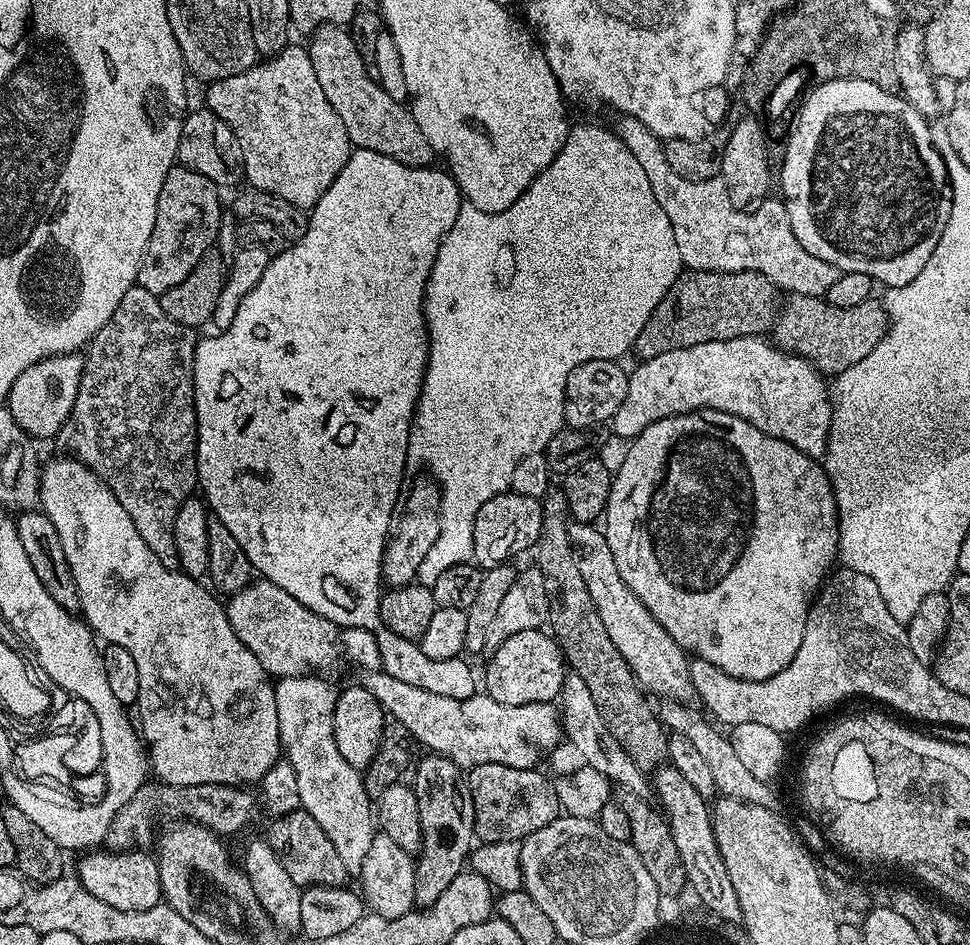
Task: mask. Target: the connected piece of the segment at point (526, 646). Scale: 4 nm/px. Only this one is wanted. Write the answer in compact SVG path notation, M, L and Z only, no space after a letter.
M540 628L522 630L506 638L489 656L492 657L484 676L482 672L482 688L494 702L502 702L502 706L547 704L555 701L564 688L565 656L556 637Z

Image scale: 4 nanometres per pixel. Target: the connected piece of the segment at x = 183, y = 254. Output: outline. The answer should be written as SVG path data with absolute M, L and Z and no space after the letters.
M173 166L166 174L166 182L162 182L162 194L158 194L158 210L154 218L154 230L150 230L150 242L146 242L146 250L142 254L142 262L138 266L136 284L150 290L150 294L160 297L170 286L178 286L194 266L216 243L219 230L221 189L210 178L198 174L183 166Z

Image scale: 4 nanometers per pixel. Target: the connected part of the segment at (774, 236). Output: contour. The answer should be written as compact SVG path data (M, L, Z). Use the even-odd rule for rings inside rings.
M621 115L620 121L614 125L614 131L621 142L634 154L634 159L642 165L646 178L650 178L650 190L654 190L654 198L658 198L658 206L666 210L666 218L670 218L670 226L674 230L674 242L678 242L678 254L681 265L694 272L757 272L762 274L777 289L798 296L827 297L830 286L838 282L840 269L830 262L822 262L822 258L814 258L798 238L794 238L794 230L790 226L790 218L786 214L783 199L768 198L763 204L757 204L754 210L741 210L732 207L728 192L724 189L724 181L719 178L710 180L691 180L682 178L666 162L665 145L660 137L655 136L642 122L632 116Z

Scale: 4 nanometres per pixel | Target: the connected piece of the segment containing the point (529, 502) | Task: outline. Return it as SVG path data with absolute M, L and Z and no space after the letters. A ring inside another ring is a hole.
M511 490L498 494L478 510L478 518L474 518L474 550L472 560L481 569L487 570L507 564L519 552L524 552L535 545L542 529L543 506L540 500L526 498L526 494L518 494Z

